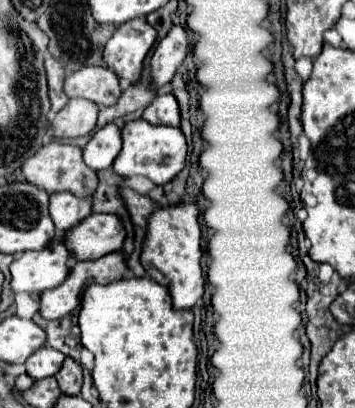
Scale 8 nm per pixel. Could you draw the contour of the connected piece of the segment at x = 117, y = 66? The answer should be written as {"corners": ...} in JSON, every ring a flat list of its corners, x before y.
{"corners":[[136,18,120,24,104,48,106,64,120,76,136,82,142,72,142,62,156,42,156,30,146,18]]}

